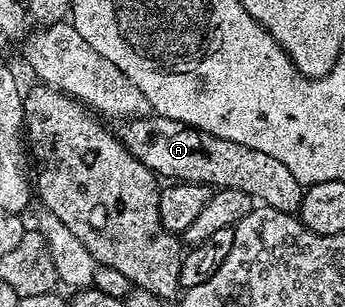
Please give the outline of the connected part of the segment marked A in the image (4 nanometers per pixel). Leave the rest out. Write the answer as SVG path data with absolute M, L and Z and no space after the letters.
M152 112L140 118L122 121L118 126L121 127L116 127L115 133L122 145L158 179L199 182L217 190L235 188L239 192L247 192L247 196L262 206L270 206L288 214L300 211L303 193L301 182L291 176L291 168L279 164L275 156L267 156L267 152L255 152L255 148L211 136L179 120Z

